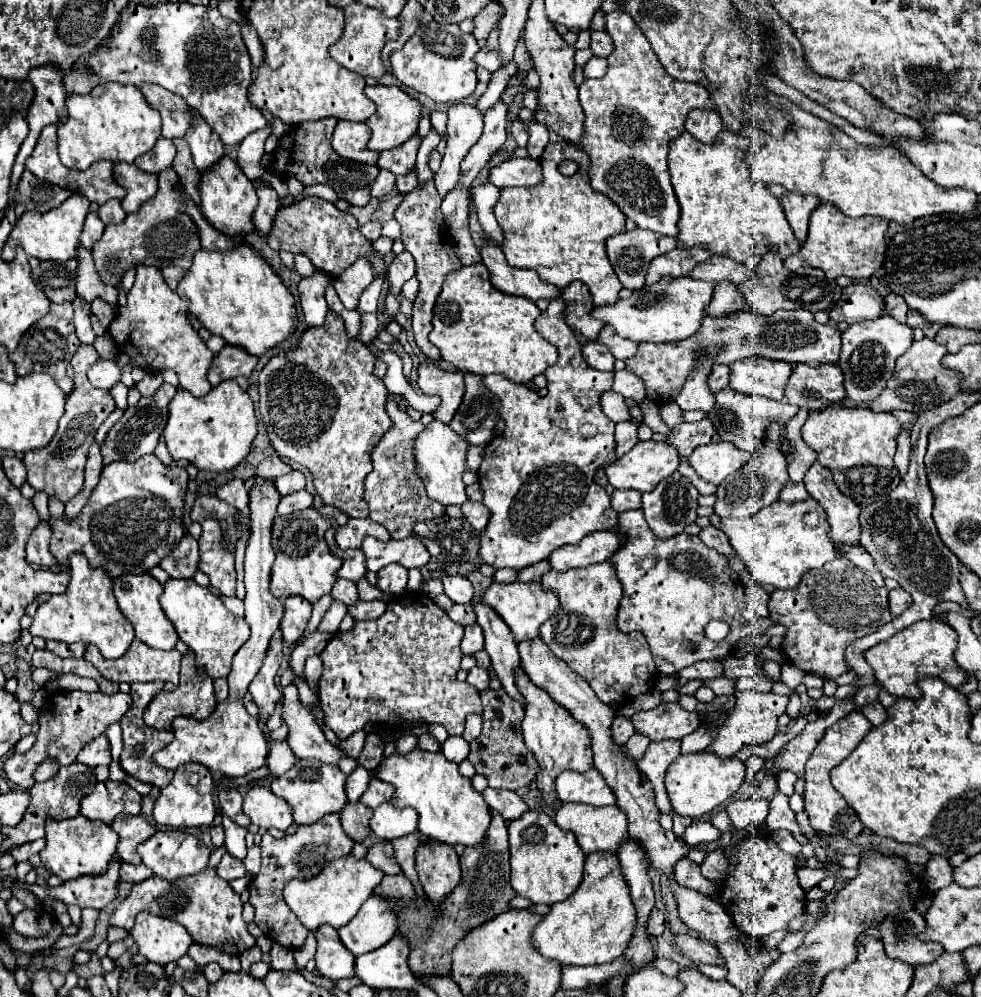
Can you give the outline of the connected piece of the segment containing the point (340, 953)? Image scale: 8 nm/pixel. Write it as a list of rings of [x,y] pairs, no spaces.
[[[322,925],[314,933],[316,933],[316,941],[318,941],[318,949],[314,955],[318,973],[322,973],[324,977],[330,977],[334,981],[352,977],[354,955],[342,947],[338,931],[330,925]]]

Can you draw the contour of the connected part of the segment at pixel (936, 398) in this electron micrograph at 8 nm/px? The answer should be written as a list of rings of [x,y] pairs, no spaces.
[[[922,339],[914,341],[910,351],[904,353],[896,361],[896,369],[892,379],[888,379],[886,389],[876,397],[876,403],[870,403],[868,407],[872,411],[884,411],[884,413],[894,413],[894,411],[930,411],[932,407],[938,407],[940,403],[946,403],[952,399],[952,395],[960,393],[960,377],[954,371],[948,371],[940,367],[940,359],[946,355],[946,347],[938,345],[932,339]]]

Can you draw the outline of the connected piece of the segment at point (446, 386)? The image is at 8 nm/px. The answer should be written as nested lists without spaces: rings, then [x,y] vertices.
[[[422,363],[418,367],[416,383],[424,395],[438,395],[442,399],[440,407],[432,413],[434,419],[450,423],[464,397],[464,375],[456,371],[442,371],[432,363]]]

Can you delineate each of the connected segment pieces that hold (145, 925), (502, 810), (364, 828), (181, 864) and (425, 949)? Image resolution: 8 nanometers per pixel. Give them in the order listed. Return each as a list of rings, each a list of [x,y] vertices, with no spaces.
[[[150,913],[136,915],[136,925],[130,935],[134,937],[140,953],[148,961],[160,965],[180,959],[192,945],[192,937],[188,935],[186,927]]]
[[[486,787],[482,791],[482,797],[488,803],[488,807],[494,809],[494,811],[498,811],[506,821],[514,821],[524,811],[528,811],[528,805],[514,791],[502,791],[502,789]]]
[[[356,801],[356,803],[346,803],[340,811],[340,821],[342,821],[342,827],[346,831],[346,835],[352,839],[352,841],[364,841],[370,833],[370,827],[368,827],[368,821],[372,817],[372,809],[366,807],[364,803]]]
[[[180,829],[156,831],[148,841],[140,843],[140,847],[138,847],[138,855],[142,857],[142,863],[146,867],[150,867],[160,879],[166,879],[166,881],[176,881],[180,877],[200,873],[206,867],[210,853],[212,851],[200,839],[196,839],[194,835],[184,833]]]
[[[492,811],[492,823],[488,827],[484,845],[466,847],[460,857],[462,879],[460,883],[442,899],[440,905],[434,905],[426,895],[420,897],[406,875],[386,875],[382,883],[374,889],[374,895],[388,901],[396,909],[398,933],[408,941],[410,955],[408,967],[420,975],[448,975],[450,973],[450,951],[454,945],[464,939],[472,929],[484,925],[500,913],[510,909],[510,901],[516,897],[516,891],[510,885],[510,851],[508,851],[508,831],[500,815]]]

